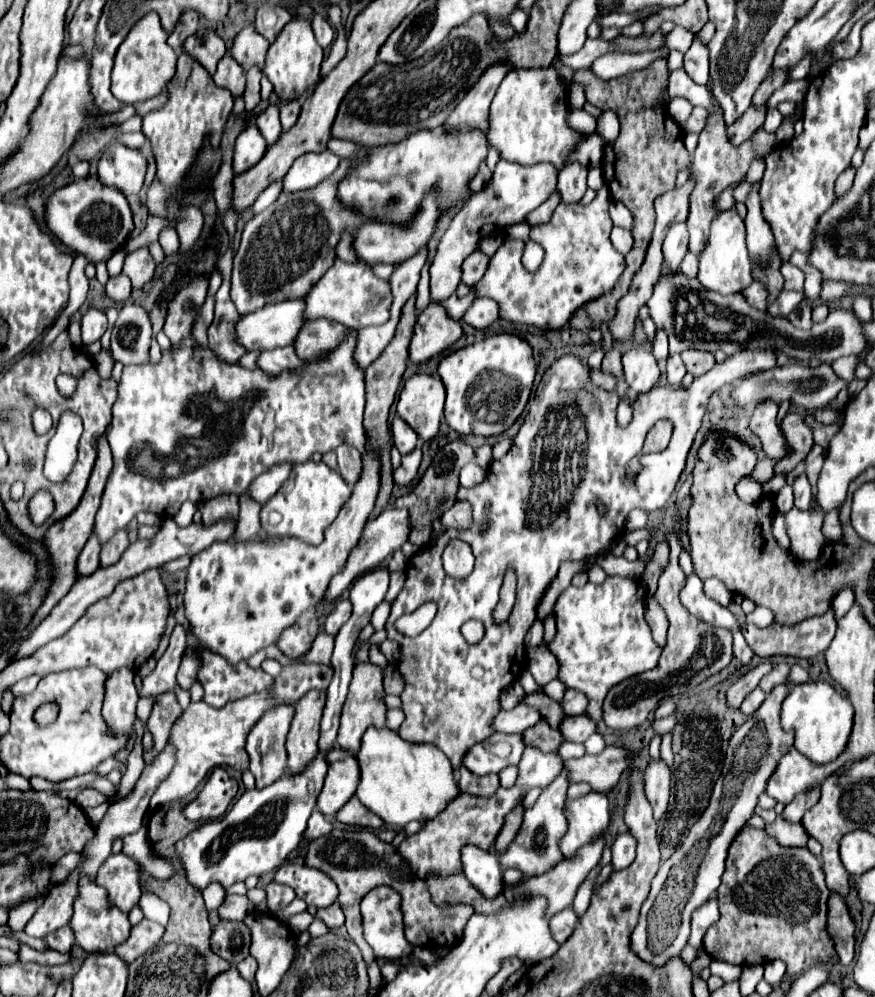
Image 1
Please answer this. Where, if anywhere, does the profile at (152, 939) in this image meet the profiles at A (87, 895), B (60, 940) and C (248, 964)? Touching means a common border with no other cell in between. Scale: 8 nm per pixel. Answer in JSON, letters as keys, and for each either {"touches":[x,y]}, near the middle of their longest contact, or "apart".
{"A":{"touches":[125,940]},"B":"apart","C":"apart"}

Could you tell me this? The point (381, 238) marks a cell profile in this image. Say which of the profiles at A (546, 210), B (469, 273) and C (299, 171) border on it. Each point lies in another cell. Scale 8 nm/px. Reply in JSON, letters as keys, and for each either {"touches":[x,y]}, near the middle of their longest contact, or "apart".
{"A":"apart","B":"apart","C":"apart"}

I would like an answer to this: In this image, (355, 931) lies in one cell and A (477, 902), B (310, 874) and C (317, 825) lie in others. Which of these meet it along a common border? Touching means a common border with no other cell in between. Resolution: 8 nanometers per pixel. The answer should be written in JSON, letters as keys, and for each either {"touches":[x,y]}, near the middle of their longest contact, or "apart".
{"A":{"touches":[447,904]},"B":{"touches":[327,875]},"C":{"touches":[321,835]}}

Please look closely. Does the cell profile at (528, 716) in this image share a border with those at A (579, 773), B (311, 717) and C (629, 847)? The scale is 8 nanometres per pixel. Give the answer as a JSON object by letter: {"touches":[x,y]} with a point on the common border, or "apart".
{"A":"apart","B":"apart","C":"apart"}

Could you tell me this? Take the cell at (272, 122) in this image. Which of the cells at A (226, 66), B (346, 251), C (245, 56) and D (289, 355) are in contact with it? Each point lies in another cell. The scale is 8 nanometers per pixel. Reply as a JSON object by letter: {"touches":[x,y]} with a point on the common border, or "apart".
{"A":"apart","B":"apart","C":"apart","D":"apart"}

